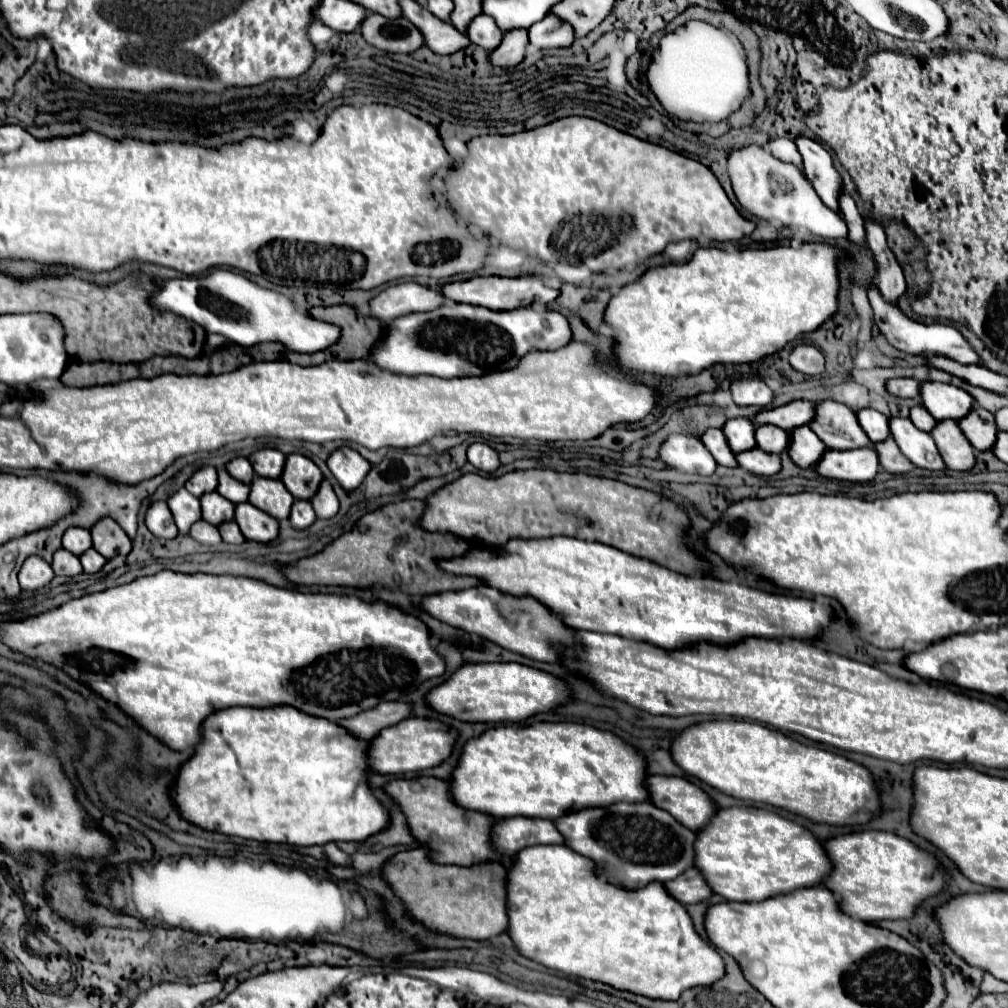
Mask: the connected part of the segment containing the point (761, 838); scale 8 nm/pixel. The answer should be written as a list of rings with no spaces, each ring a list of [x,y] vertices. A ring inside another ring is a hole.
[[[722,808],[712,818],[710,826],[698,832],[698,840],[694,842],[696,850],[696,866],[706,876],[712,890],[726,900],[736,902],[762,902],[774,898],[778,894],[794,892],[798,888],[820,886],[832,874],[832,862],[824,848],[824,842],[812,834],[808,828],[800,826],[794,820],[780,816],[778,812],[770,812],[766,808]]]

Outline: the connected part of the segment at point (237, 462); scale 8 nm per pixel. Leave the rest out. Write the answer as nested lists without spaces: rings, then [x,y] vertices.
[[[234,458],[234,460],[230,460],[230,462],[226,464],[226,470],[228,470],[234,478],[238,478],[240,482],[248,482],[248,484],[250,484],[252,478],[254,478],[254,470],[252,470],[248,458]]]

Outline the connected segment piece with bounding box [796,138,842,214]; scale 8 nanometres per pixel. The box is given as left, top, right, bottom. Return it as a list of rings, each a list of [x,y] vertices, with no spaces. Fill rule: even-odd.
[[[796,138],[796,146],[804,160],[806,178],[812,182],[822,202],[838,214],[838,186],[842,186],[842,178],[832,166],[830,154],[810,138]]]

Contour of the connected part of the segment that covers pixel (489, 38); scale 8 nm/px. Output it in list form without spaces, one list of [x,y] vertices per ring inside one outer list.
[[[480,14],[478,18],[474,18],[474,20],[470,22],[466,34],[468,34],[470,42],[474,42],[474,44],[478,44],[478,46],[482,46],[484,50],[490,50],[490,52],[492,52],[492,50],[500,44],[500,40],[502,40],[502,32],[498,30],[494,18],[490,18],[490,16],[486,16],[486,14]]]

